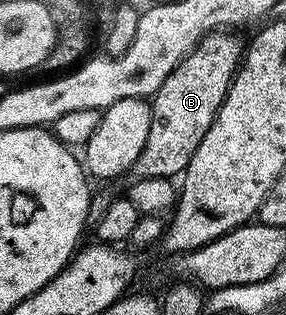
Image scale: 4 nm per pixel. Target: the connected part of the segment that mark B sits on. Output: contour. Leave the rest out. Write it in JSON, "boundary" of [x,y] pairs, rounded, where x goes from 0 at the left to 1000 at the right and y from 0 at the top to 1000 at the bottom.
{"boundary":[[[759,95],[710,114],[685,156],[654,165],[636,197],[594,222],[580,260],[552,273],[524,317],[531,384],[524,425],[510,425],[510,463],[497,463],[497,489],[483,489],[455,537],[465,568],[598,568],[654,540],[678,476],[692,476],[692,451],[720,438],[720,413],[734,413],[839,210],[860,140],[825,114],[836,111],[811,95]]]}

